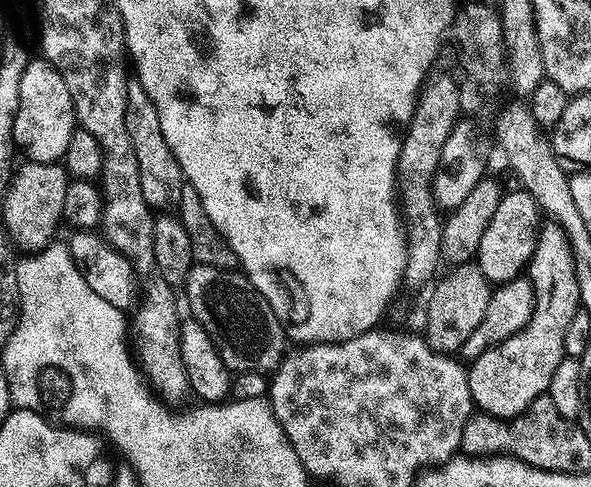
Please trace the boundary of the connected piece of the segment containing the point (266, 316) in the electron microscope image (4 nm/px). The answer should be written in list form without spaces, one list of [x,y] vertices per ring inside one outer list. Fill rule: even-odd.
[[[194,263],[184,284],[189,314],[208,333],[227,371],[260,371],[270,373],[282,362],[288,350],[286,331],[272,305],[257,291],[245,274],[225,271],[212,265]]]

